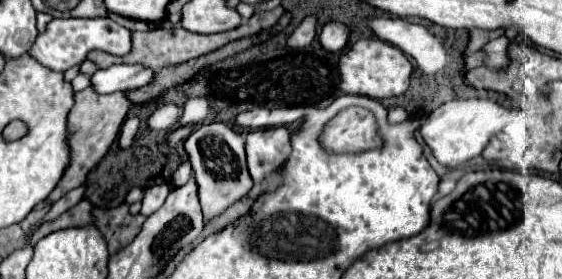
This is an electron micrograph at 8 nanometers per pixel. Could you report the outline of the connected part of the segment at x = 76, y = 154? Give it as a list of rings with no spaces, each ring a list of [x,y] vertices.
[[[89,86],[89,88],[75,94],[75,106],[69,114],[69,130],[73,132],[73,138],[71,138],[71,150],[73,150],[71,152],[71,164],[69,164],[63,180],[57,184],[57,188],[49,196],[49,200],[61,198],[69,190],[73,190],[73,188],[77,188],[85,182],[91,168],[95,168],[99,164],[99,160],[109,152],[111,144],[117,140],[129,108],[131,108],[131,102],[129,102],[125,92],[101,96],[101,94],[93,92],[93,86]]]

